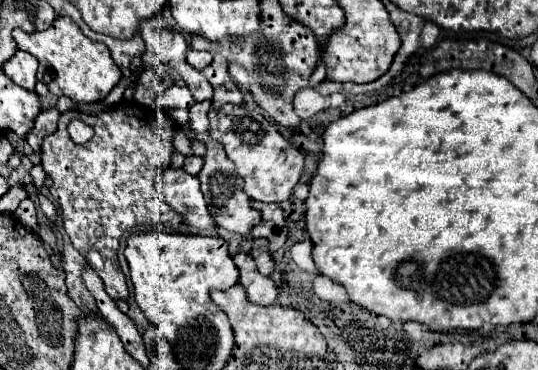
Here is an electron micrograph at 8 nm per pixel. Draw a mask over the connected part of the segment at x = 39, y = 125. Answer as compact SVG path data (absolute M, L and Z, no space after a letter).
M56 107L44 109L44 111L36 117L36 123L34 123L32 131L30 131L30 133L28 133L28 137L26 137L28 145L30 145L36 153L40 153L40 145L42 145L44 135L48 135L48 133L54 133L54 131L56 131L58 119L60 119L60 111L58 111Z

